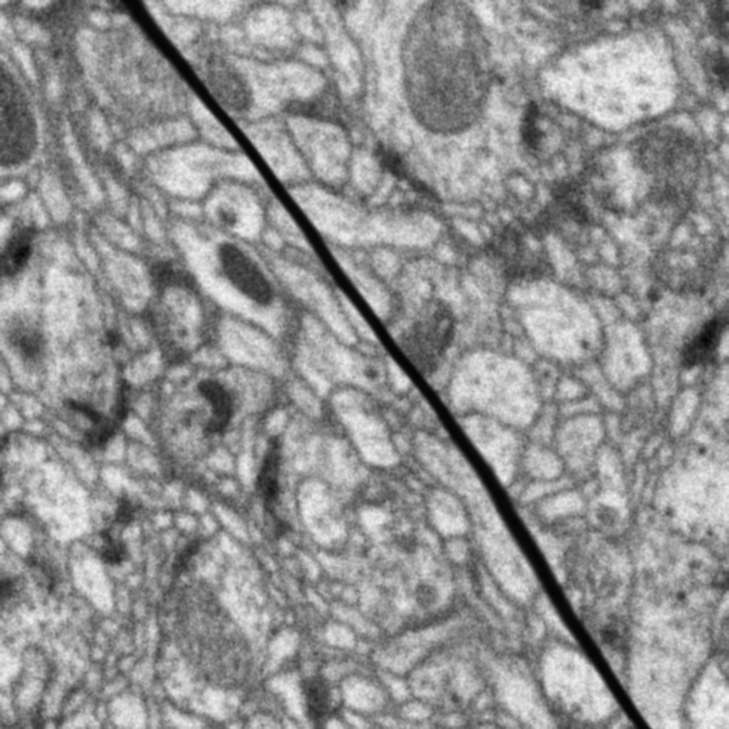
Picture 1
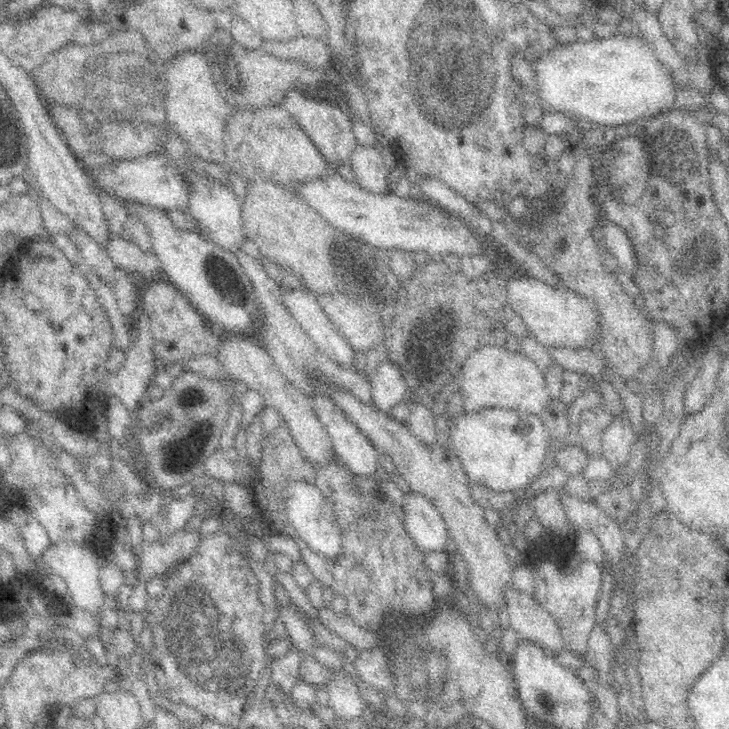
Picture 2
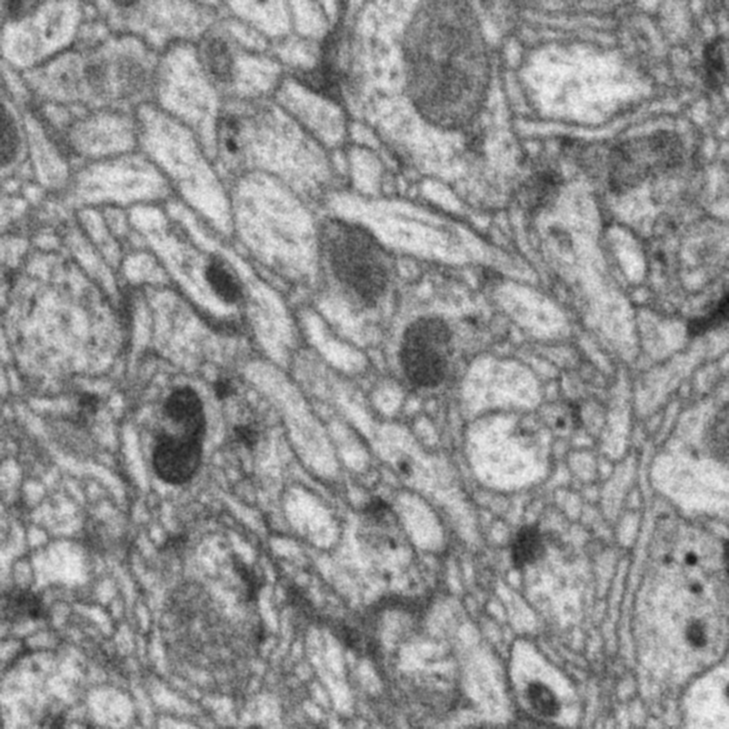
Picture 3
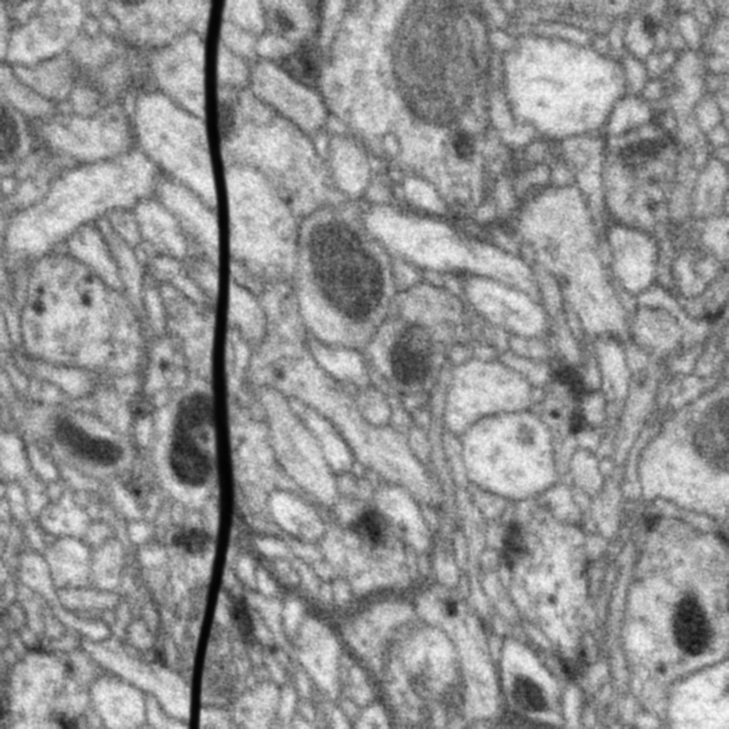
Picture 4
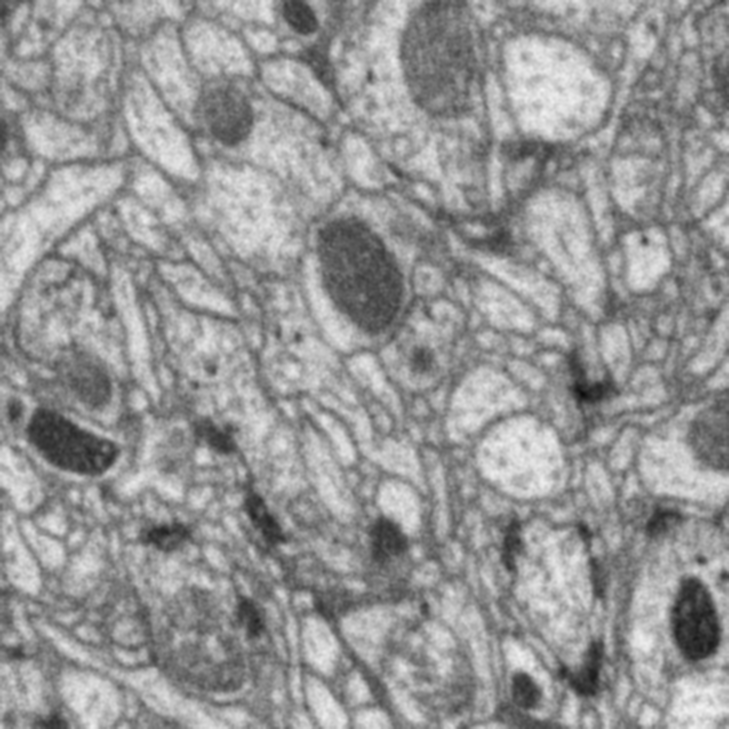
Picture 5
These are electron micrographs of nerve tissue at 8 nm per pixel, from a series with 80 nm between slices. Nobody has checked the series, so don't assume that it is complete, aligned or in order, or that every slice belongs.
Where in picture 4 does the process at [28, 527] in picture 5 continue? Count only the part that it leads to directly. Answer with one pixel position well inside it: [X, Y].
[69, 559]

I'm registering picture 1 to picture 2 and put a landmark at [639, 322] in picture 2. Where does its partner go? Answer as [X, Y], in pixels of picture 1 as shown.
[631, 327]

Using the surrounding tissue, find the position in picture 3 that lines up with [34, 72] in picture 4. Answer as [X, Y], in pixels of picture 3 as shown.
[30, 72]

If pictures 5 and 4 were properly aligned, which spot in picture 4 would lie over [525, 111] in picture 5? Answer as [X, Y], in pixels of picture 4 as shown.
[519, 111]

